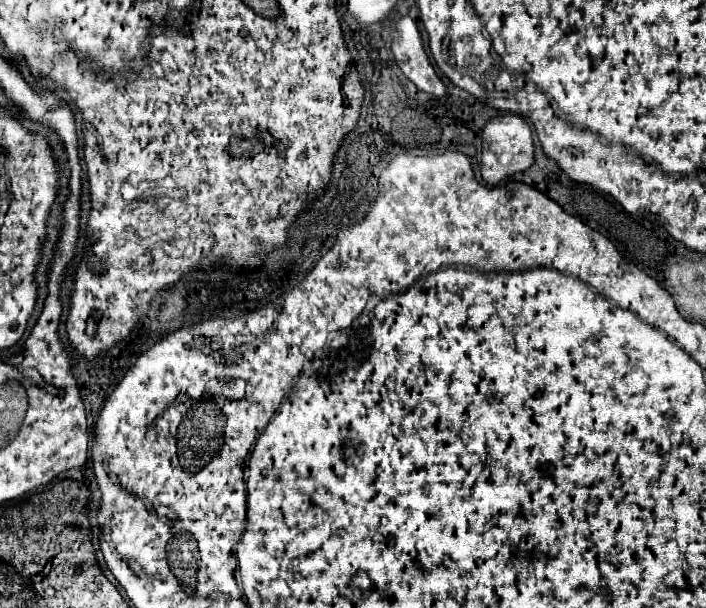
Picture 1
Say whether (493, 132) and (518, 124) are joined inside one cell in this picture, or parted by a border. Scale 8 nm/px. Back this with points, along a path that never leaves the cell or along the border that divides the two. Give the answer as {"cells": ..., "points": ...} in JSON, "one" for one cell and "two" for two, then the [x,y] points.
{"cells":"one","points":[[505,128]]}

